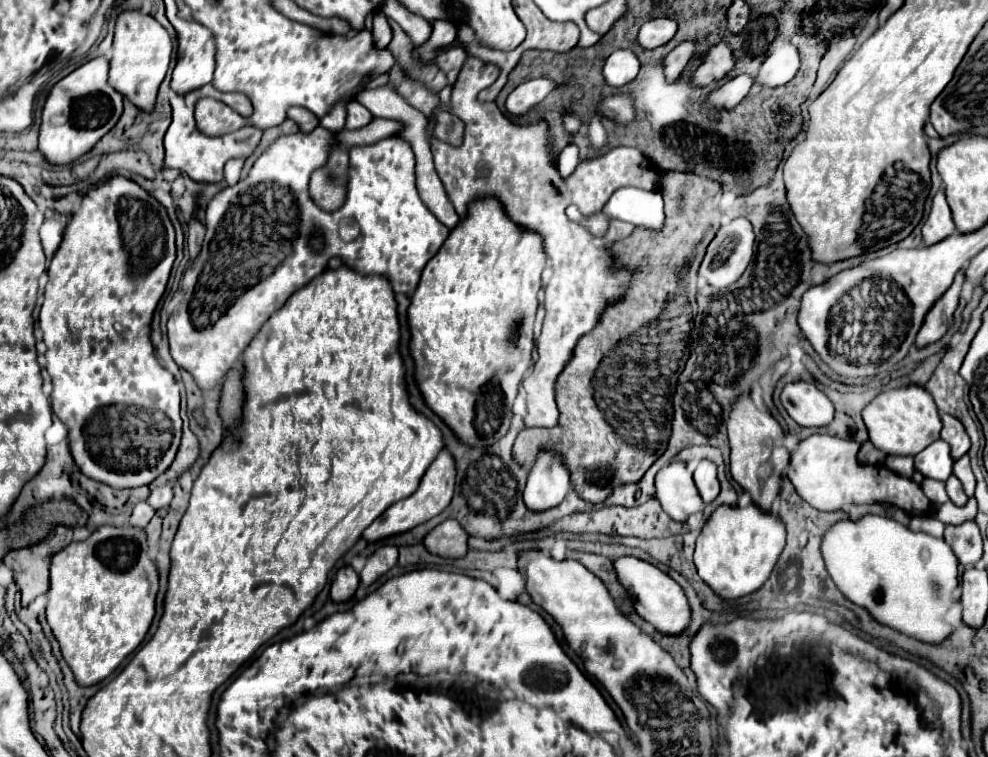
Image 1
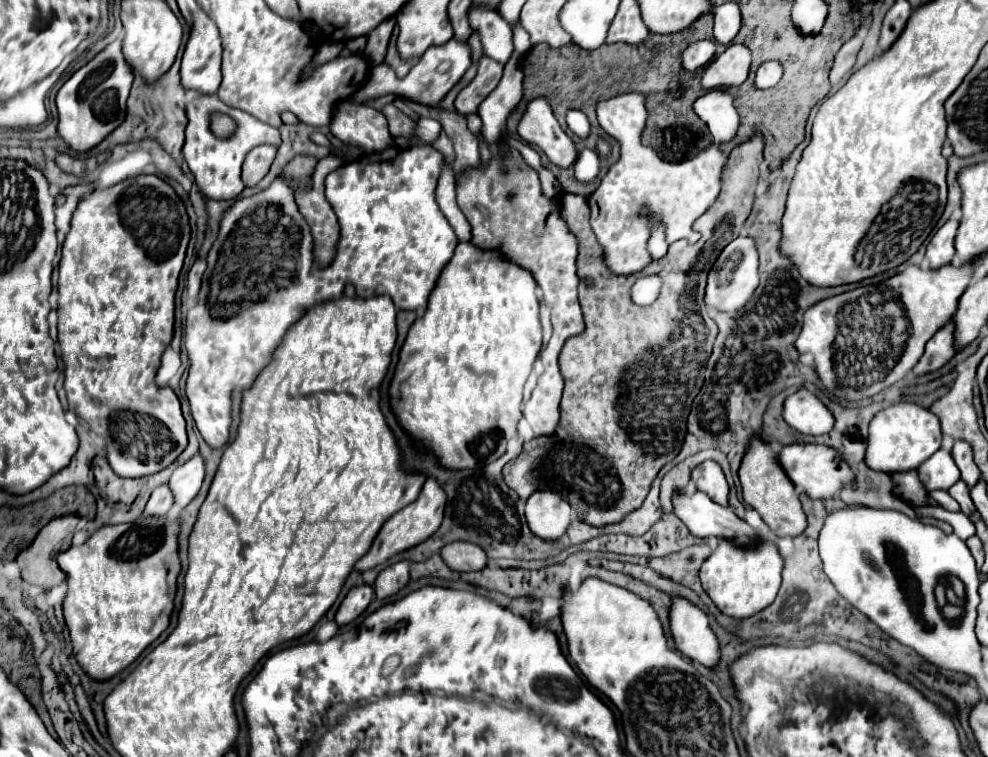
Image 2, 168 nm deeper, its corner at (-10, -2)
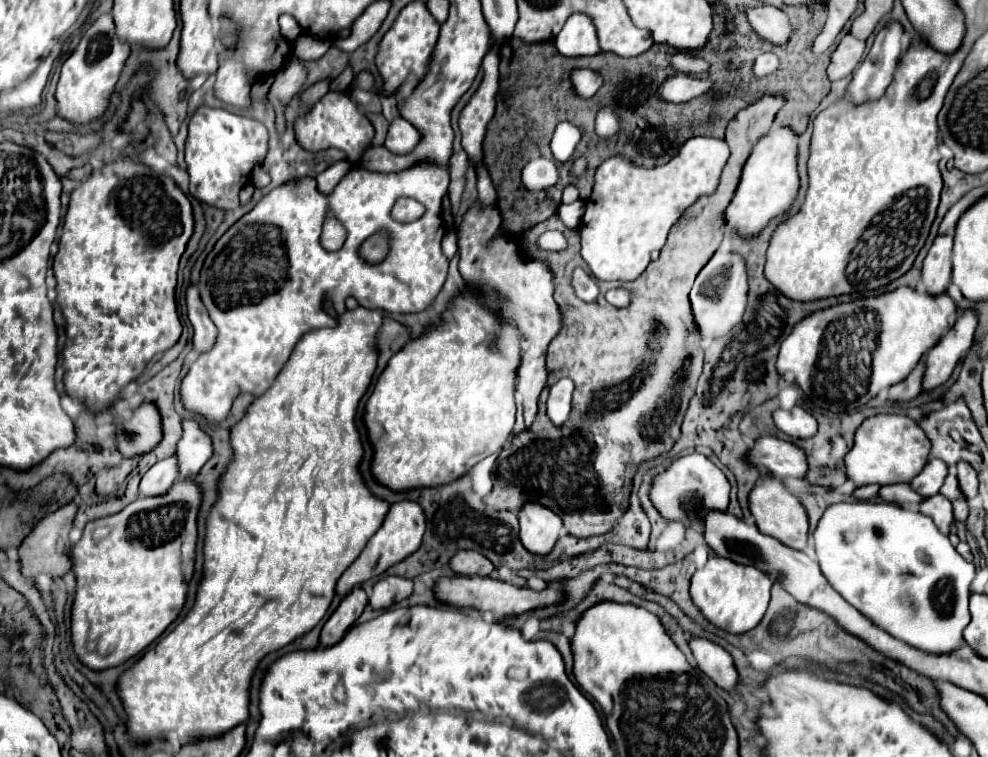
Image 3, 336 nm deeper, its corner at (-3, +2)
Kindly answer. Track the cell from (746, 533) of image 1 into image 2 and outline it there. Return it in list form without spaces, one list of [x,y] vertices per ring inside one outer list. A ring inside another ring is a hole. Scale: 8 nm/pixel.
[[[721,541],[715,553],[701,565],[699,579],[717,609],[723,615],[741,621],[753,617],[755,613],[771,605],[771,601],[775,601],[781,585],[781,571],[783,559],[771,541],[763,541],[753,549],[737,549],[735,545],[731,545],[731,541]]]

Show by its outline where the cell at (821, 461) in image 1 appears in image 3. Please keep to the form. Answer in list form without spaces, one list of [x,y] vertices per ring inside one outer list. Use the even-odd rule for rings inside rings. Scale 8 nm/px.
[[[778,437],[758,439],[748,453],[748,461],[782,481],[788,477],[804,477],[808,471],[806,451]]]

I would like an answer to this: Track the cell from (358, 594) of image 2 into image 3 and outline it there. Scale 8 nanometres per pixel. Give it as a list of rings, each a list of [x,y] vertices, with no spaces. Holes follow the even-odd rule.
[[[354,587],[338,605],[338,609],[330,615],[330,619],[324,623],[322,627],[322,635],[320,635],[320,643],[322,645],[334,645],[336,641],[340,641],[340,637],[352,627],[352,623],[360,617],[364,605],[368,603],[366,593],[360,587]]]

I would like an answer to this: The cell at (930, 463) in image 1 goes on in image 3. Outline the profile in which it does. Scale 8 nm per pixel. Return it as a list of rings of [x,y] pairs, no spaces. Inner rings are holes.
[[[930,459],[924,465],[924,469],[910,481],[910,487],[924,497],[932,497],[940,491],[946,475],[948,475],[948,465],[944,461]]]

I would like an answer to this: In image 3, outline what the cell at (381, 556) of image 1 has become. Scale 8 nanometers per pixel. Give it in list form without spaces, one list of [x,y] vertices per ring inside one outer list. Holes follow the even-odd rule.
[[[386,575],[374,583],[374,589],[370,595],[370,605],[372,605],[372,609],[390,607],[392,603],[406,599],[412,593],[412,587],[414,587],[414,583],[406,577]]]

